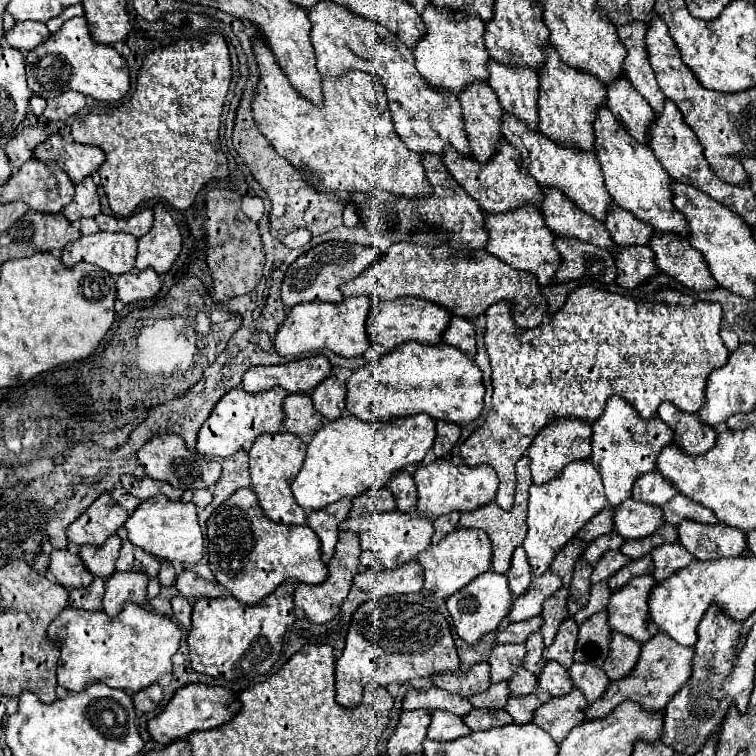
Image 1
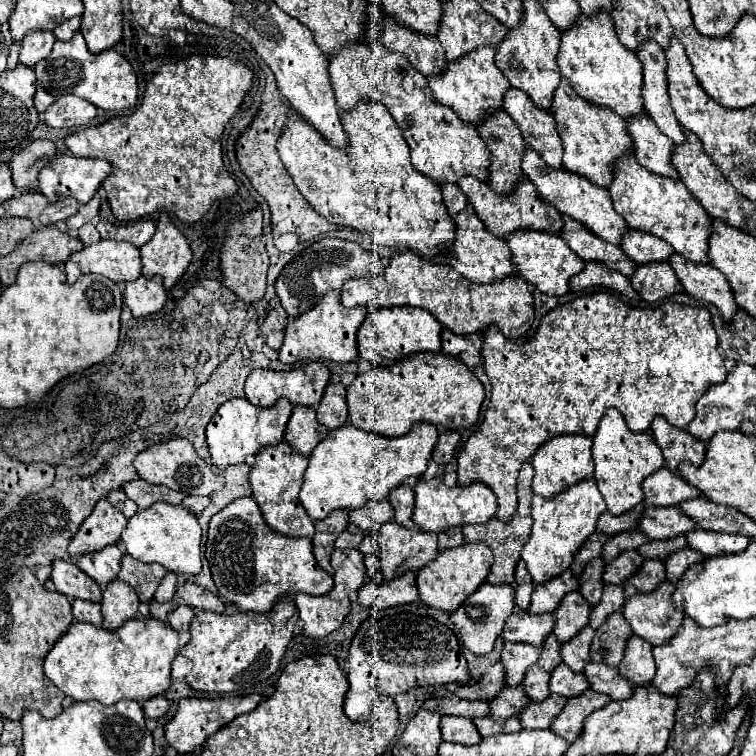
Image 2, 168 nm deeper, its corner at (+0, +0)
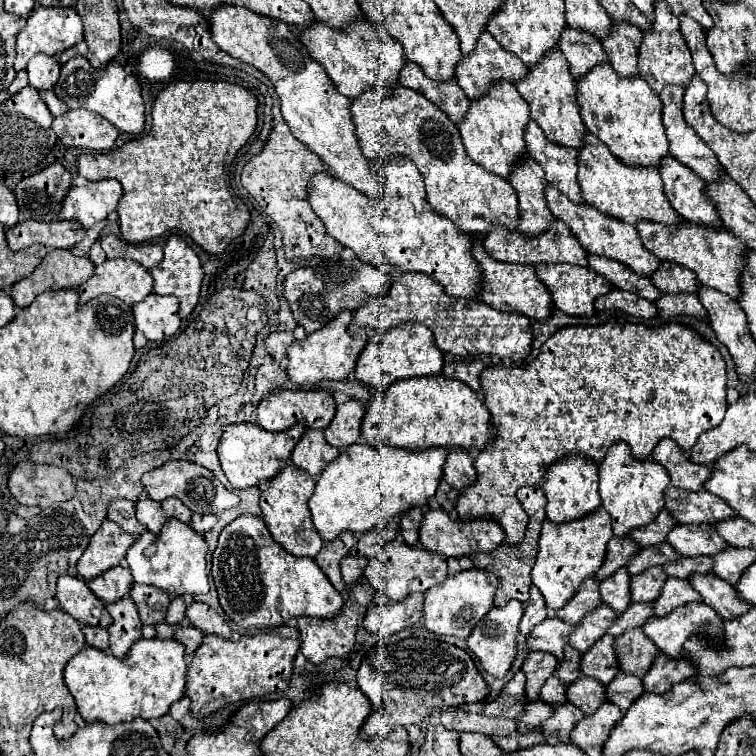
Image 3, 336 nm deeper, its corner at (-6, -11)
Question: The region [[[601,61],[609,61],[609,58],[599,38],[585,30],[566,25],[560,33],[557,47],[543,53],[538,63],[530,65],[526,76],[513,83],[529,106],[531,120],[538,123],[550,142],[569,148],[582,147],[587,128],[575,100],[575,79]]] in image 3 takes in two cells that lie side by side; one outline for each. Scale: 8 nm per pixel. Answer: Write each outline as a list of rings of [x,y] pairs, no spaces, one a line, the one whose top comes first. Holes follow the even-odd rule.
[[[566,25],[562,29],[557,47],[562,50],[567,62],[570,63],[570,71],[575,78],[587,73],[599,62],[609,61],[598,37],[573,26]]]
[[[552,47],[543,53],[538,63],[530,65],[526,76],[516,80],[513,86],[526,100],[531,120],[538,123],[546,139],[555,144],[580,149],[587,128],[583,124],[578,103],[575,100],[575,79],[570,71],[570,63],[567,62],[562,50]]]

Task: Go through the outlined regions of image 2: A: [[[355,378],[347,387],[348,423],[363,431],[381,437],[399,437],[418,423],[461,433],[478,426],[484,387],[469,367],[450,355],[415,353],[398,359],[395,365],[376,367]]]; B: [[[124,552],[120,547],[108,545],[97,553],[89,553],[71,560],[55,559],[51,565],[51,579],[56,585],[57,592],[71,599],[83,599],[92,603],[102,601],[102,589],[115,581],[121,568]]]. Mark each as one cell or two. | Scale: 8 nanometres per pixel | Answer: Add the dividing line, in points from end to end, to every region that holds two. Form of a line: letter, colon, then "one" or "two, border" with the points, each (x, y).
A: one
B: two, border (74, 559), (74, 563), (102, 588)

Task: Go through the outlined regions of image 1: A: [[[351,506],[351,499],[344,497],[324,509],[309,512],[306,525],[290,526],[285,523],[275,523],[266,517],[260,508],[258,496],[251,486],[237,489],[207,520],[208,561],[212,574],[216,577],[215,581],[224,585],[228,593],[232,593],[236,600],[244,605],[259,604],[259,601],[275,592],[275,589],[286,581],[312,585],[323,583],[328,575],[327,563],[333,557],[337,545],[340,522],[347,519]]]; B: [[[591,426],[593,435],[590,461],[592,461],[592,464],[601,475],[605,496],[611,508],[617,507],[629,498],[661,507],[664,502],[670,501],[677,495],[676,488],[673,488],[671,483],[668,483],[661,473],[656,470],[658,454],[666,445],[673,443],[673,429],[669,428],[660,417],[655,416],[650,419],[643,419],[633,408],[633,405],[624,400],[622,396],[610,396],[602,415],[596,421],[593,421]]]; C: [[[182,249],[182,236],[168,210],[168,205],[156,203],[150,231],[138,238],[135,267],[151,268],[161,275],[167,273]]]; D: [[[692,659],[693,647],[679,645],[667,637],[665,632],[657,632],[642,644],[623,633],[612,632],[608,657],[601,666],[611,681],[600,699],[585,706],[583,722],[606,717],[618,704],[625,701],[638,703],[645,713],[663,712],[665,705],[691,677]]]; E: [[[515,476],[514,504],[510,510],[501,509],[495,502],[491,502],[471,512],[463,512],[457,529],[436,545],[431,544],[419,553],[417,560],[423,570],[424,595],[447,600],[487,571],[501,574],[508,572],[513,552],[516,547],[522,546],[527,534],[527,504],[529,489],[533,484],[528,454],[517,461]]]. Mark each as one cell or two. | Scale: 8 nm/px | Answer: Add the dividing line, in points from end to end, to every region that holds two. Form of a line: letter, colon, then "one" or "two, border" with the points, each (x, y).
A: two, border (307, 523), (307, 526), (319, 541), (321, 559), (326, 564)
B: two, border (655, 470), (642, 474), (632, 484), (631, 497)
C: one
D: two, border (641, 644), (637, 660), (629, 672), (624, 677), (611, 681)
E: two, border (459, 527), (477, 527), (487, 535), (491, 546), (491, 569)

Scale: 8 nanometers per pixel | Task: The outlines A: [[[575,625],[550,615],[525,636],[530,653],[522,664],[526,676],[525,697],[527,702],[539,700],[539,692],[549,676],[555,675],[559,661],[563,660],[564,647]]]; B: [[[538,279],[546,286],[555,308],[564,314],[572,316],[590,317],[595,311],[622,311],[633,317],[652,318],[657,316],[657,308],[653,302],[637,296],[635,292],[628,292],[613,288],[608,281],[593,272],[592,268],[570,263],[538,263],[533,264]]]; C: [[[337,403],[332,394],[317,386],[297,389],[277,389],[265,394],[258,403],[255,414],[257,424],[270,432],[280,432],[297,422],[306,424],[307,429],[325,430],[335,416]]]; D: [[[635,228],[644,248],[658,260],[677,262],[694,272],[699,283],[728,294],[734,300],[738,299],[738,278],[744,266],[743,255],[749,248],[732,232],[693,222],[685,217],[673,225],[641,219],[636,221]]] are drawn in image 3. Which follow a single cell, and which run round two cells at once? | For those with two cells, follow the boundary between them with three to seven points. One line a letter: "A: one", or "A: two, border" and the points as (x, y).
A: two, border (530, 651), (548, 651), (559, 660)
B: two, border (613, 288), (598, 295), (593, 300), (595, 310)
C: one
D: one

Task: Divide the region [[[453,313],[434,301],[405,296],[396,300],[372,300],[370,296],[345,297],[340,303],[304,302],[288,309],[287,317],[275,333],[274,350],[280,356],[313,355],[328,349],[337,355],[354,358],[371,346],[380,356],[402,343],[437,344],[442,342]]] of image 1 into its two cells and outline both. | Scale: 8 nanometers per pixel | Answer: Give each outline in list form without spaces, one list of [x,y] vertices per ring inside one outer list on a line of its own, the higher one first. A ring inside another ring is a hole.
[[[352,296],[345,297],[340,303],[299,303],[288,309],[287,317],[276,331],[274,350],[280,356],[313,355],[323,349],[348,358],[363,355],[371,346],[366,322],[372,301],[370,296]]]
[[[405,296],[396,300],[373,300],[366,322],[371,347],[383,356],[406,342],[441,343],[452,317],[453,313],[422,297]]]

